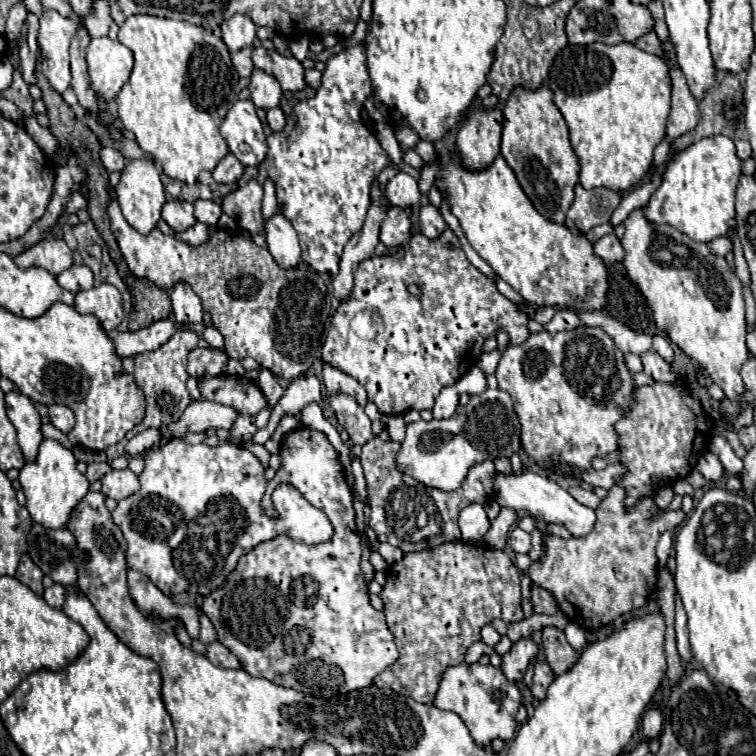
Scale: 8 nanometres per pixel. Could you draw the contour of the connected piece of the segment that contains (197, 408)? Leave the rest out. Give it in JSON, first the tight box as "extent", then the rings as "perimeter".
{"extent":[160,401,238,439],"perimeter":[[[194,401],[188,405],[184,415],[176,423],[160,429],[164,437],[170,439],[170,437],[184,435],[188,431],[204,433],[208,429],[230,429],[236,417],[238,417],[238,411],[234,407],[220,405],[214,401]]]}

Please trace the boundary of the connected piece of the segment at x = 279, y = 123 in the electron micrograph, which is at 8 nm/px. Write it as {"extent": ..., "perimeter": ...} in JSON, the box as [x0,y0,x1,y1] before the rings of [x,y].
{"extent":[266,107,286,131],"perimeter":[[[276,107],[276,109],[268,109],[266,115],[268,115],[268,125],[270,125],[272,131],[282,131],[282,129],[284,129],[284,125],[286,125],[286,117],[284,117],[284,113],[282,113],[280,107]]]}

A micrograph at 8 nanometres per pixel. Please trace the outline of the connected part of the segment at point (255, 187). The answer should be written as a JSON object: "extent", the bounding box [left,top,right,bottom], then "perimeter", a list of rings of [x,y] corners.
{"extent":[222,179,264,235],"perimeter":[[[252,179],[224,197],[222,211],[252,235],[264,233],[262,195],[262,185],[256,179]]]}

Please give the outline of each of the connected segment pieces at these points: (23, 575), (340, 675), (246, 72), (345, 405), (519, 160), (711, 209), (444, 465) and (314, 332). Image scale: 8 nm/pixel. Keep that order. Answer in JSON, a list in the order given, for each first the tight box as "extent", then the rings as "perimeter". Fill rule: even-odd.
[{"extent":[16,555,44,595],"perimeter":[[[28,555],[22,557],[22,561],[20,561],[20,565],[18,565],[18,571],[16,571],[16,577],[18,577],[22,583],[26,583],[36,595],[42,595],[42,593],[44,593],[44,585],[42,585],[44,573],[40,571],[40,567],[38,567]]]},{"extent":[202,427,398,697],"perimeter":[[[298,427],[280,445],[280,469],[274,479],[268,481],[266,493],[262,497],[262,511],[276,515],[272,509],[272,489],[280,481],[296,485],[300,493],[318,509],[322,509],[334,525],[332,541],[324,545],[300,545],[286,535],[258,543],[252,551],[238,559],[236,569],[226,577],[226,583],[212,591],[202,601],[202,611],[210,617],[216,627],[218,641],[226,645],[242,661],[242,667],[254,675],[264,677],[276,685],[292,687],[302,693],[312,693],[314,697],[332,697],[338,693],[348,693],[354,689],[368,687],[378,673],[390,667],[398,659],[398,649],[394,635],[386,625],[384,613],[370,605],[368,585],[360,575],[360,529],[354,511],[354,491],[350,489],[344,469],[340,465],[338,453],[322,431]]]},{"extent":[232,47,254,81],"perimeter":[[[250,47],[248,49],[240,49],[238,53],[232,55],[232,63],[234,63],[240,79],[244,79],[244,81],[248,81],[250,75],[252,75],[252,71],[254,71],[254,65],[252,65],[250,55],[252,55],[252,49]]]},{"extent":[328,395,374,447],"perimeter":[[[344,395],[328,397],[328,403],[334,409],[338,423],[348,431],[354,445],[362,447],[366,441],[374,439],[372,421],[364,413],[364,409],[360,409],[360,405],[356,405],[356,401],[352,401],[352,397],[344,397]]]},{"extent":[502,85,580,223],"perimeter":[[[542,85],[538,89],[516,87],[506,99],[502,113],[502,157],[512,167],[520,187],[530,197],[532,205],[548,219],[564,223],[566,211],[574,199],[580,163],[568,139],[566,121],[552,101],[554,93]]]},{"extent":[646,135,742,243],"perimeter":[[[724,135],[704,137],[686,147],[668,165],[660,187],[646,205],[646,217],[652,223],[668,223],[692,241],[710,243],[716,237],[726,237],[736,227],[734,193],[742,161],[736,155],[734,141]]]},{"extent":[398,389,522,491],"perimeter":[[[486,389],[482,395],[472,395],[468,405],[458,407],[458,411],[450,419],[432,419],[428,423],[420,419],[416,423],[408,423],[406,439],[400,447],[398,461],[400,469],[416,477],[416,481],[442,491],[454,491],[462,485],[472,465],[482,463],[486,459],[494,459],[494,447],[496,459],[512,457],[522,447],[520,421],[512,407],[512,397],[502,389]]]},{"extent":[108,193,332,381],"perimeter":[[[114,193],[108,213],[114,237],[130,271],[166,291],[180,281],[188,283],[200,297],[204,309],[212,315],[214,327],[224,335],[224,351],[230,359],[240,361],[252,357],[260,367],[288,381],[304,375],[312,367],[326,323],[332,315],[332,297],[328,295],[324,279],[314,269],[282,269],[268,247],[260,249],[252,239],[222,229],[216,229],[216,243],[214,239],[206,241],[194,247],[194,251],[190,245],[164,235],[160,229],[154,229],[150,235],[140,235],[120,213]],[[280,293],[286,293],[282,301]],[[286,325],[290,325],[290,341]]]}]

